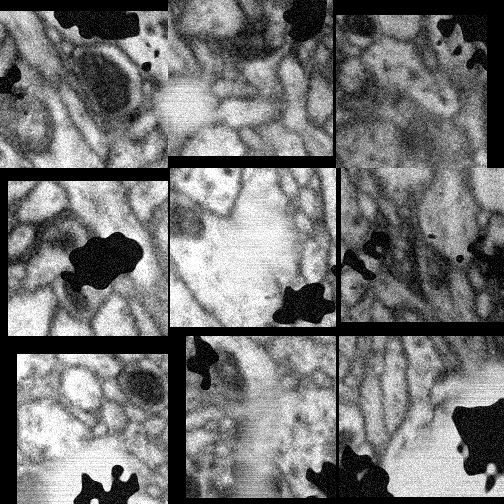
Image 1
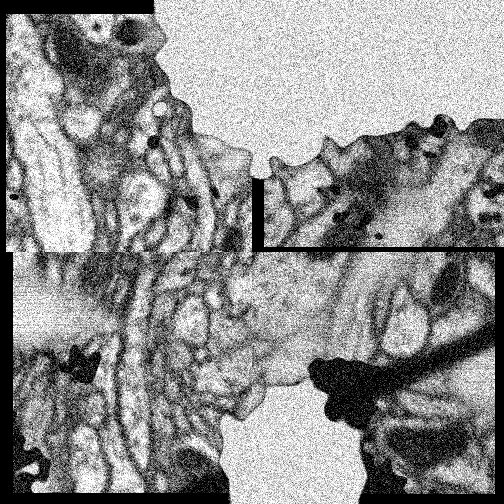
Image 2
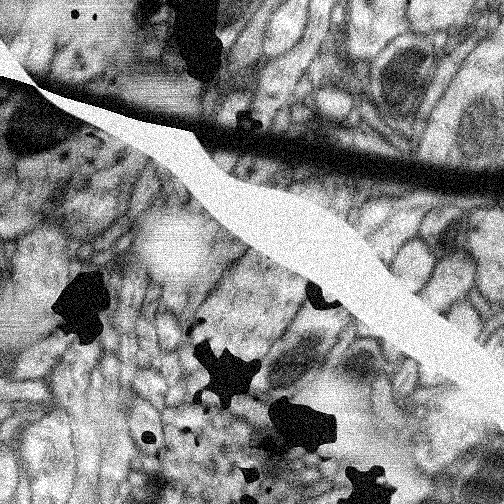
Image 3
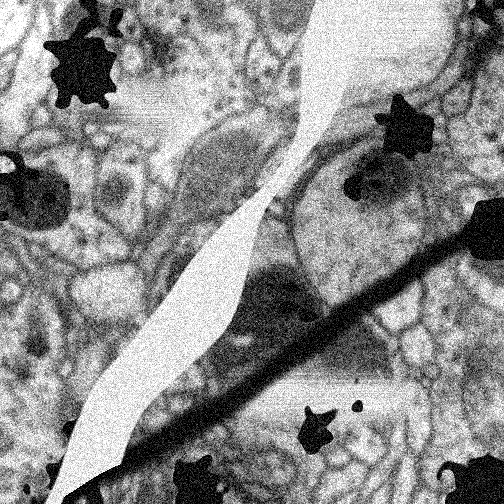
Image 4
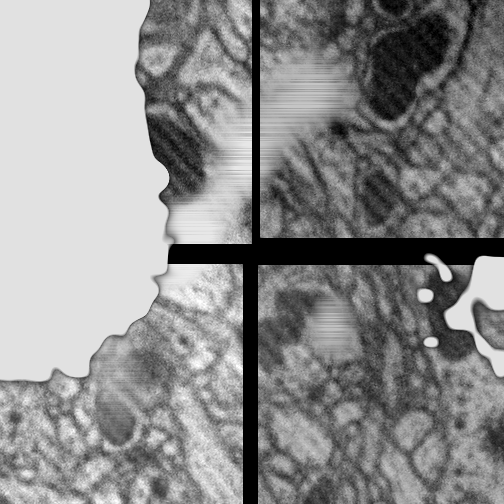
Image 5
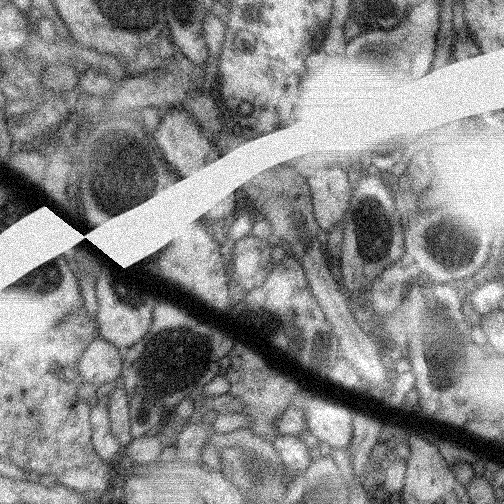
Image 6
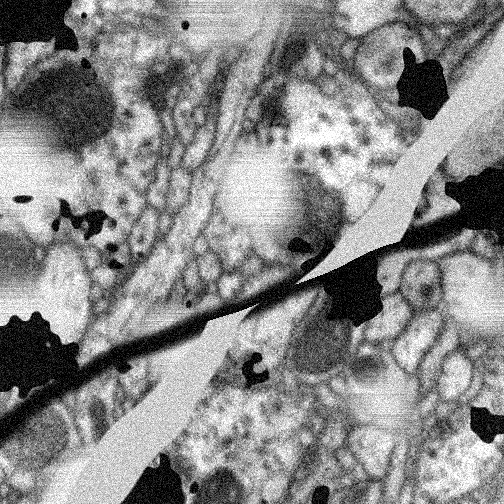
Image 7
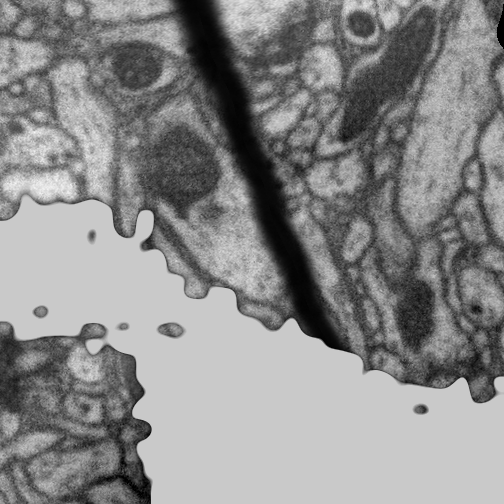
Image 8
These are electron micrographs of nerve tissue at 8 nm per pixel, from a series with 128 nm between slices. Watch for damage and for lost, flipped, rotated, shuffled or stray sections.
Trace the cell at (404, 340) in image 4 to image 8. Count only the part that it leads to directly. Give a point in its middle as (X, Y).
(86, 362)

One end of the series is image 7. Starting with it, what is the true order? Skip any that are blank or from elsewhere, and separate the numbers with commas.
7, 3, 1, 2, 8, 5, 6, 4

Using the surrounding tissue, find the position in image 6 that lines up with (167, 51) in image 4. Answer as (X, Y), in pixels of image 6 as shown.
(306, 51)

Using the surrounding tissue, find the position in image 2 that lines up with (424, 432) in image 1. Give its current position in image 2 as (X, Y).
(104, 444)

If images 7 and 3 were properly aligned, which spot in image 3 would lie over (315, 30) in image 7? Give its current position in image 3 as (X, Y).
(346, 46)

